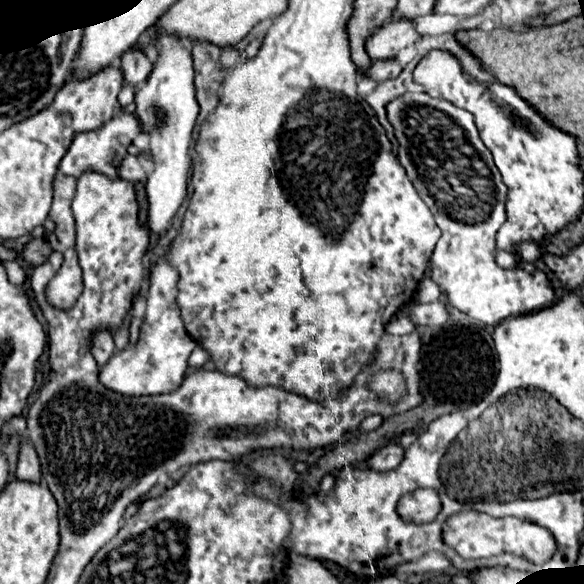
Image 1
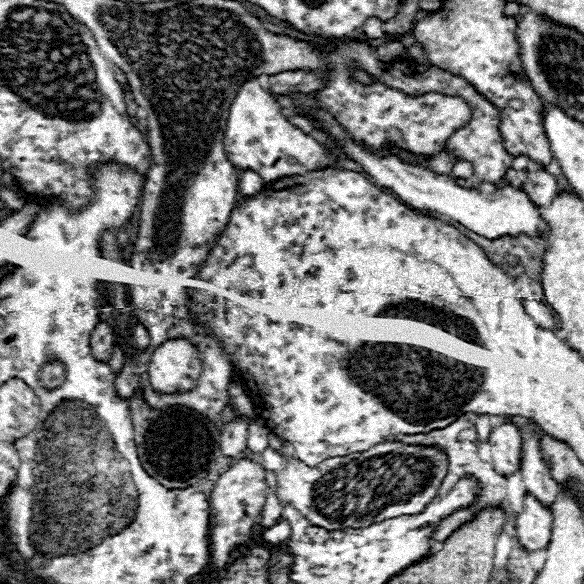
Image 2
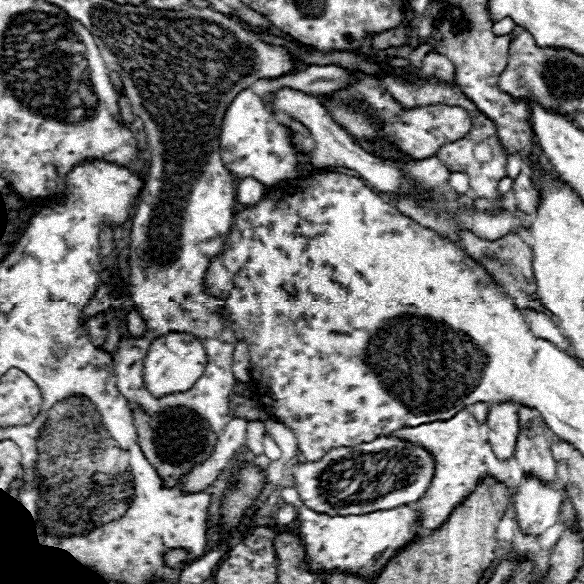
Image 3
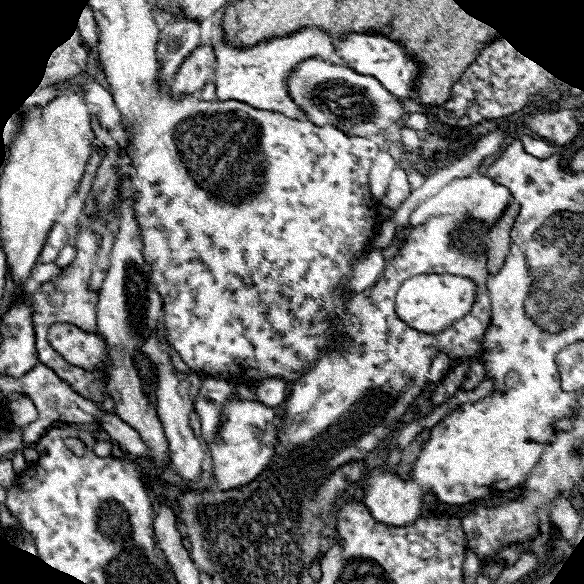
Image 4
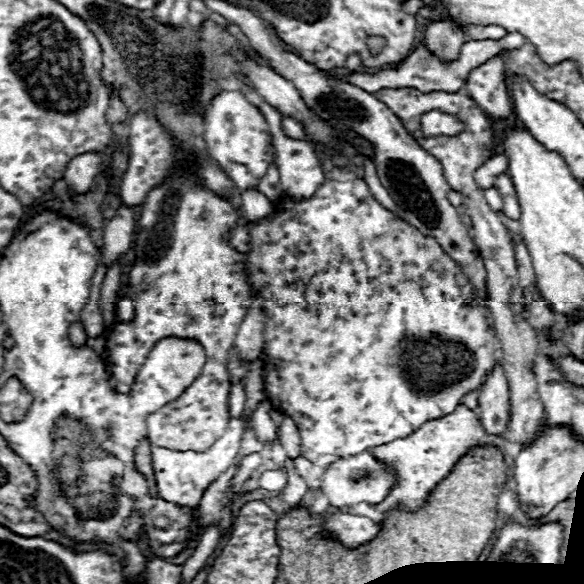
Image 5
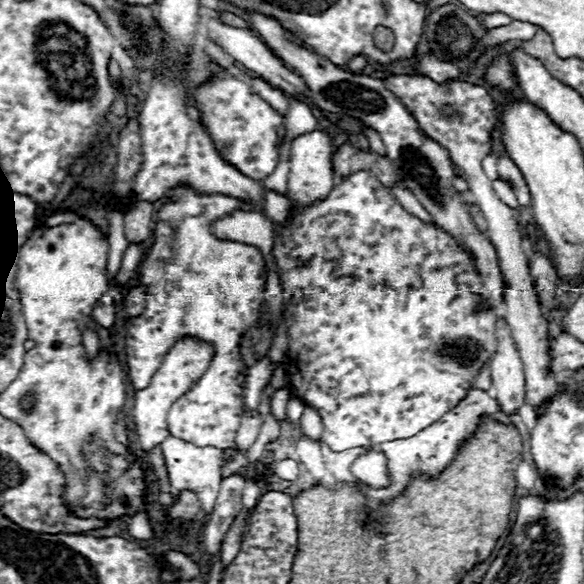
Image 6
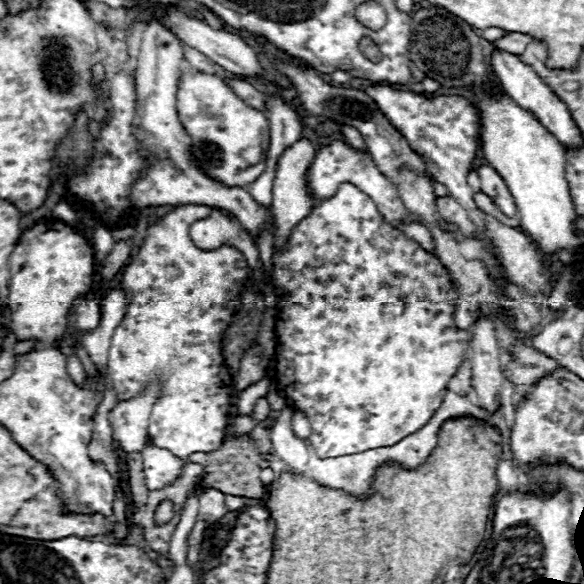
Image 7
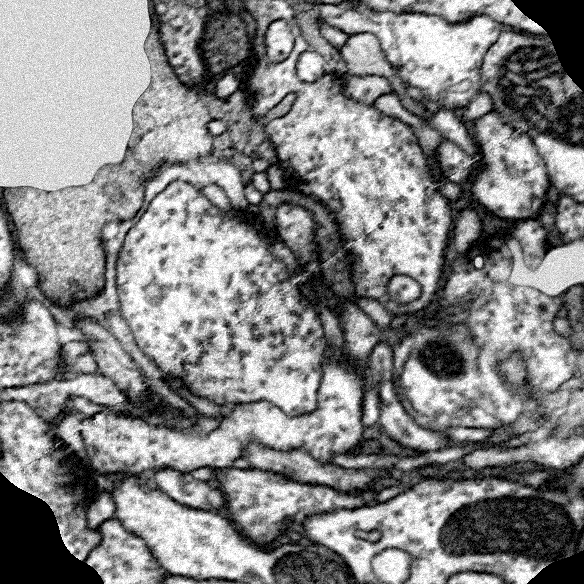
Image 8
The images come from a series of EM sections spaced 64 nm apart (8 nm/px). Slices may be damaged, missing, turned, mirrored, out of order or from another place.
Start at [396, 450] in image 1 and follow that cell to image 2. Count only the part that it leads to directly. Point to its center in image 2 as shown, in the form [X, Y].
[102, 337]

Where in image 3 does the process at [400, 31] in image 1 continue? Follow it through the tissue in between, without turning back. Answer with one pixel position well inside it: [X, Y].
[503, 418]

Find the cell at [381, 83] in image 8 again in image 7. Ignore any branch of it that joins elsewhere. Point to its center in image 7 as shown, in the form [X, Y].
[129, 420]

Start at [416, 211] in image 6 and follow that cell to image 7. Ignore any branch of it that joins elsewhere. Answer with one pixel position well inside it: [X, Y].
[417, 232]

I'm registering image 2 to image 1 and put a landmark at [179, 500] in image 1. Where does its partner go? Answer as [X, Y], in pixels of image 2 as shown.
[120, 125]

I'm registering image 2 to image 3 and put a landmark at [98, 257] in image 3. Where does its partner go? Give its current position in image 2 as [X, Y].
[100, 248]

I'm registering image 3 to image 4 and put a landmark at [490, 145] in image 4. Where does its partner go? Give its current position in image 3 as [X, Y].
[214, 526]

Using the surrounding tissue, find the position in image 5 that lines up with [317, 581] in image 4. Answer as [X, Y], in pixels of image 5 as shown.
[106, 70]

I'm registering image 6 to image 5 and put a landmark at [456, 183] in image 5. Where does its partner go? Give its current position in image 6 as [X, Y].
[469, 172]

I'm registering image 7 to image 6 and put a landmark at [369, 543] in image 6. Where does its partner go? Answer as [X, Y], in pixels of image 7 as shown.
[349, 552]

